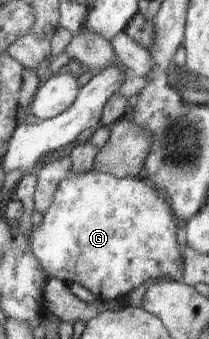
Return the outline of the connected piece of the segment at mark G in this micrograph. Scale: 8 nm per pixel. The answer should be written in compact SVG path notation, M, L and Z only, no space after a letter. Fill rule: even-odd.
M95 170L71 173L60 182L52 205L43 213L41 224L30 232L31 246L49 277L69 285L81 284L101 301L123 301L124 297L147 282L149 278L163 278L183 282L184 262L181 261L176 219L169 202L149 181L141 177L114 177Z

